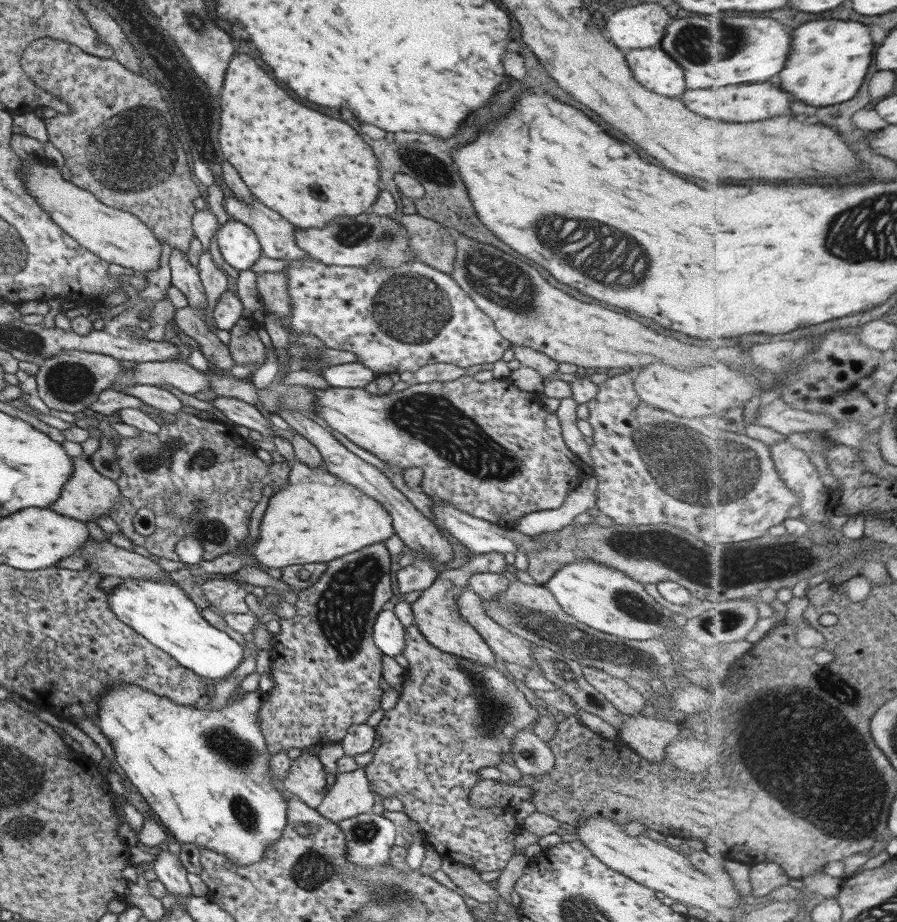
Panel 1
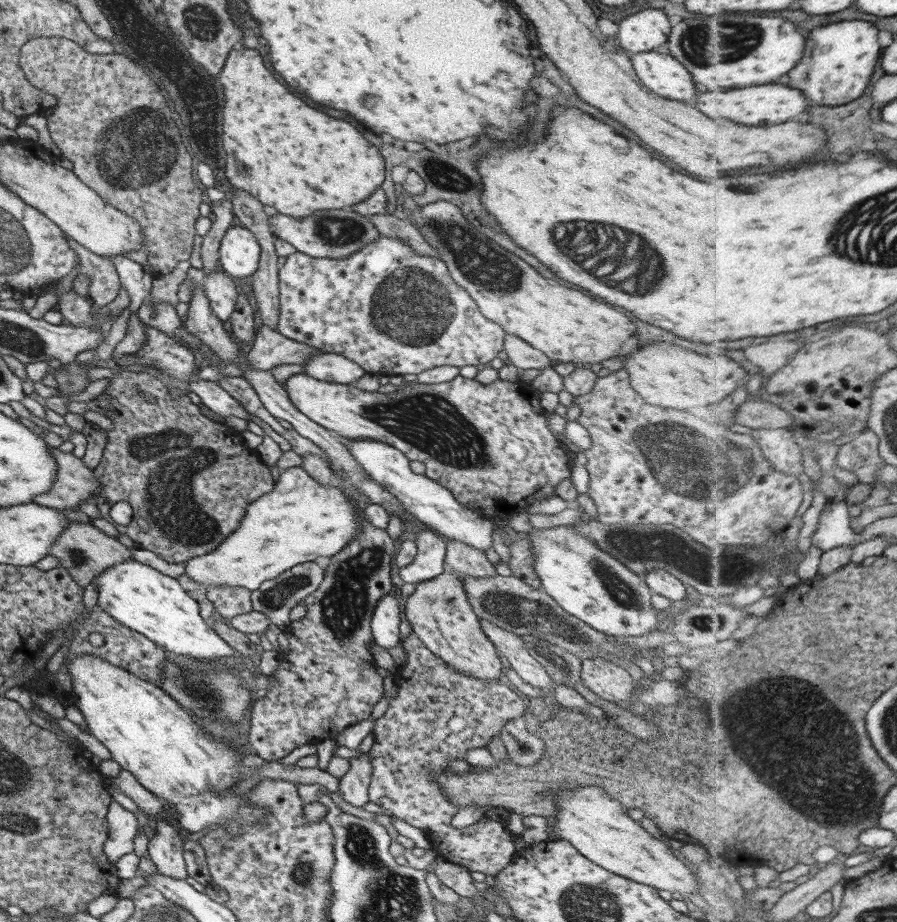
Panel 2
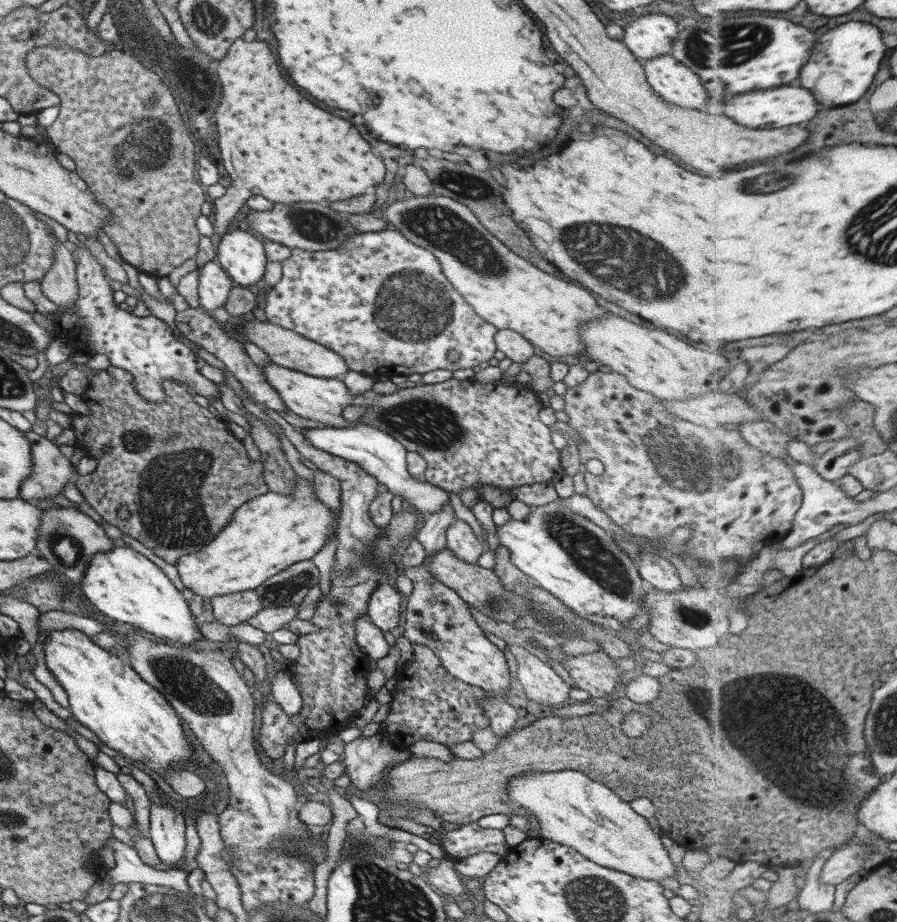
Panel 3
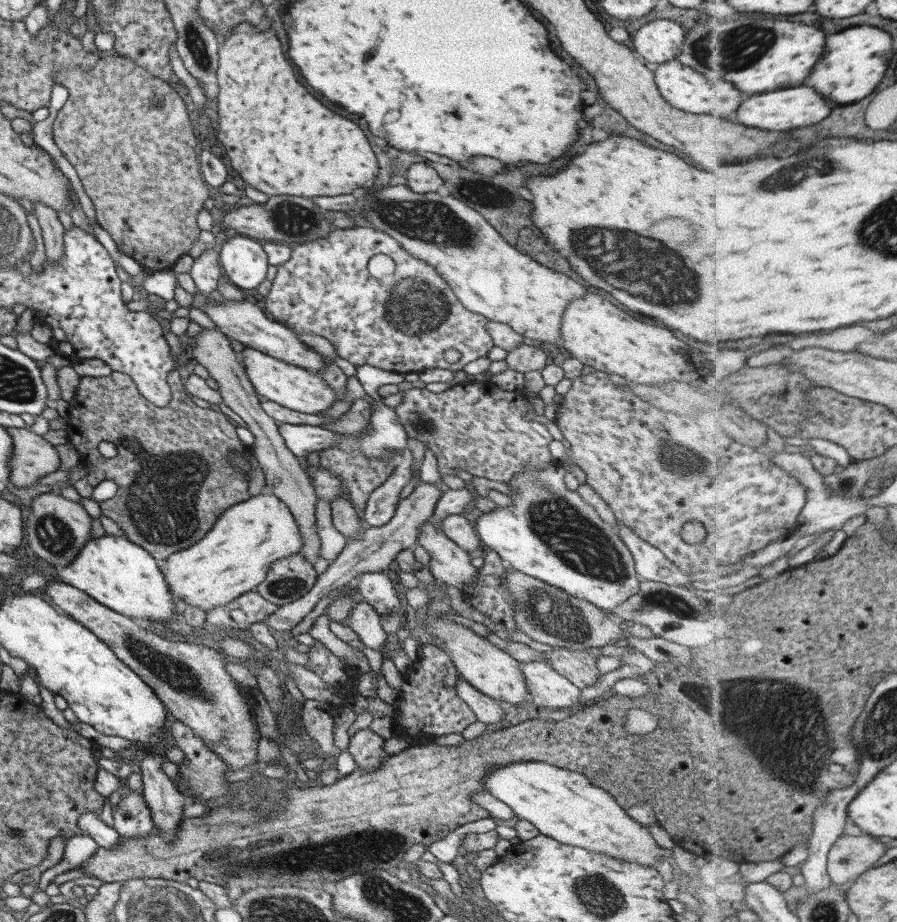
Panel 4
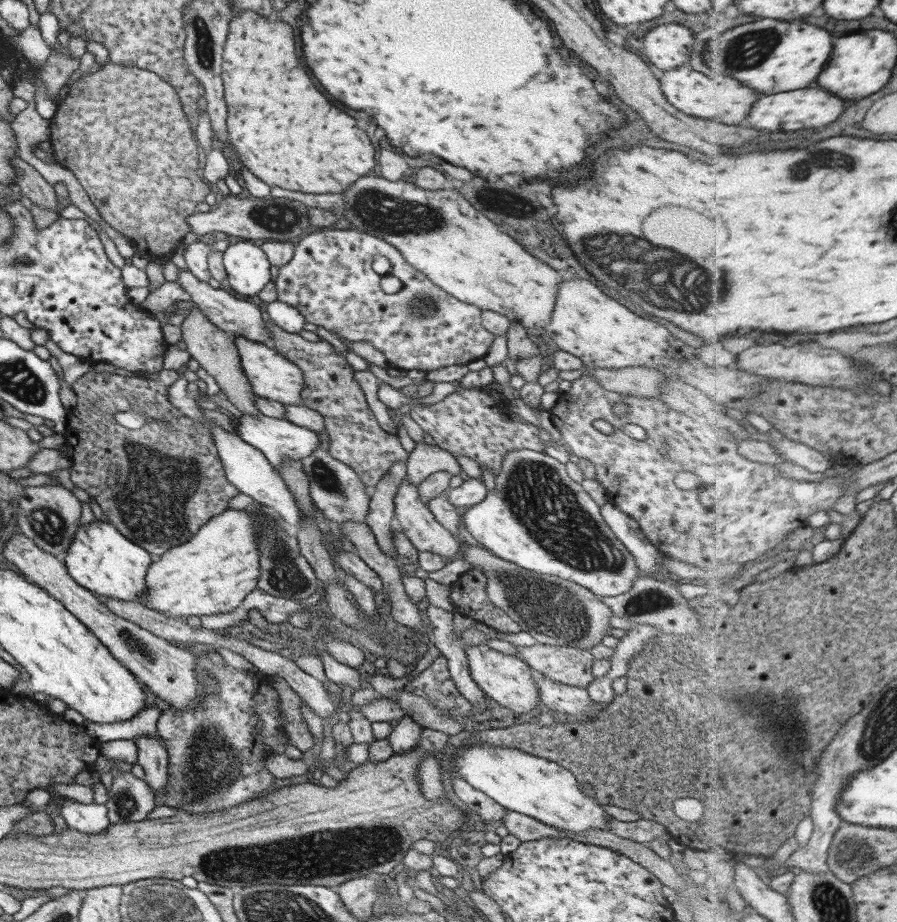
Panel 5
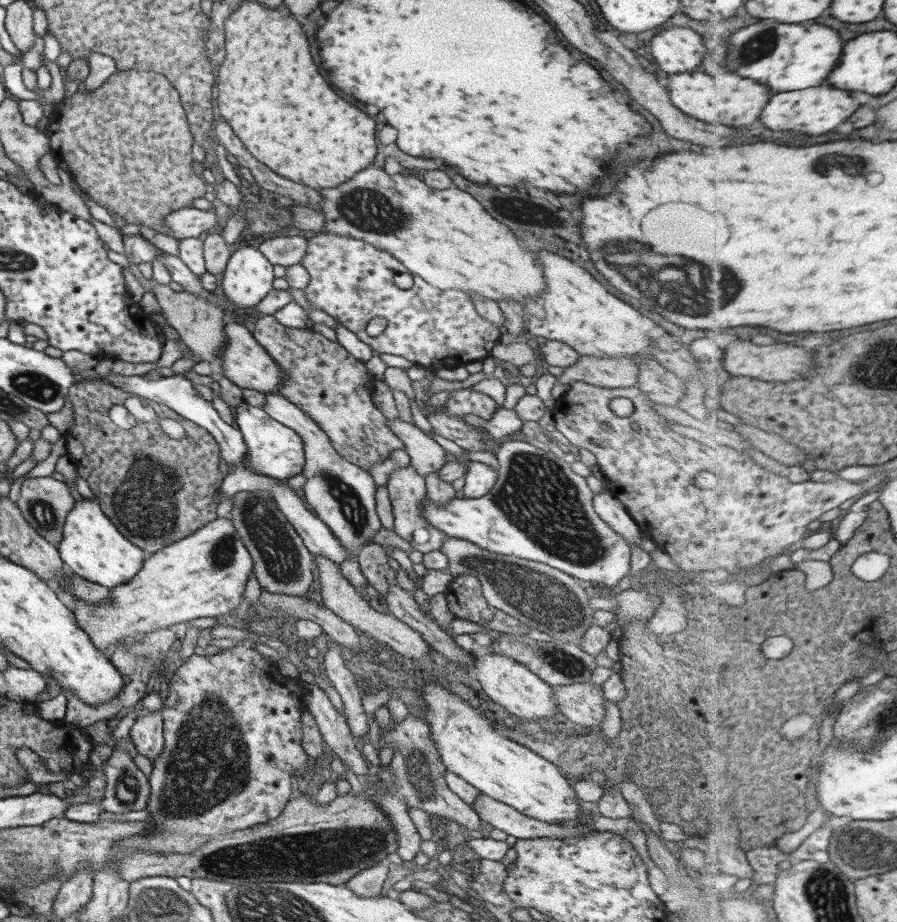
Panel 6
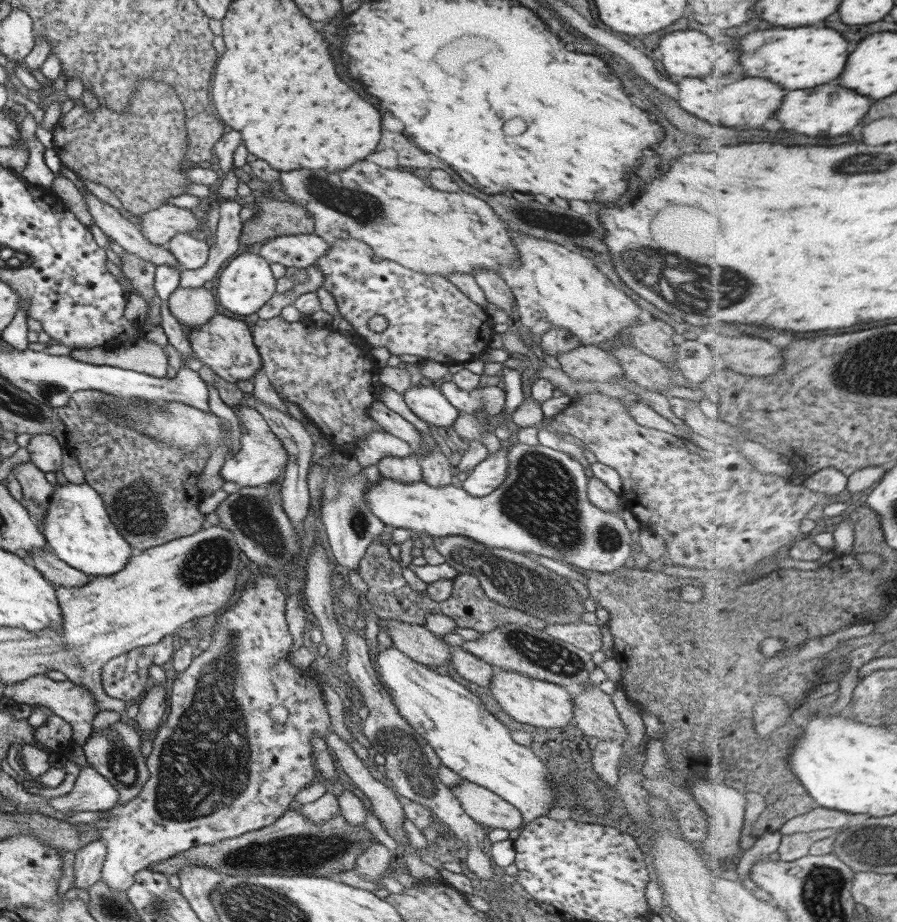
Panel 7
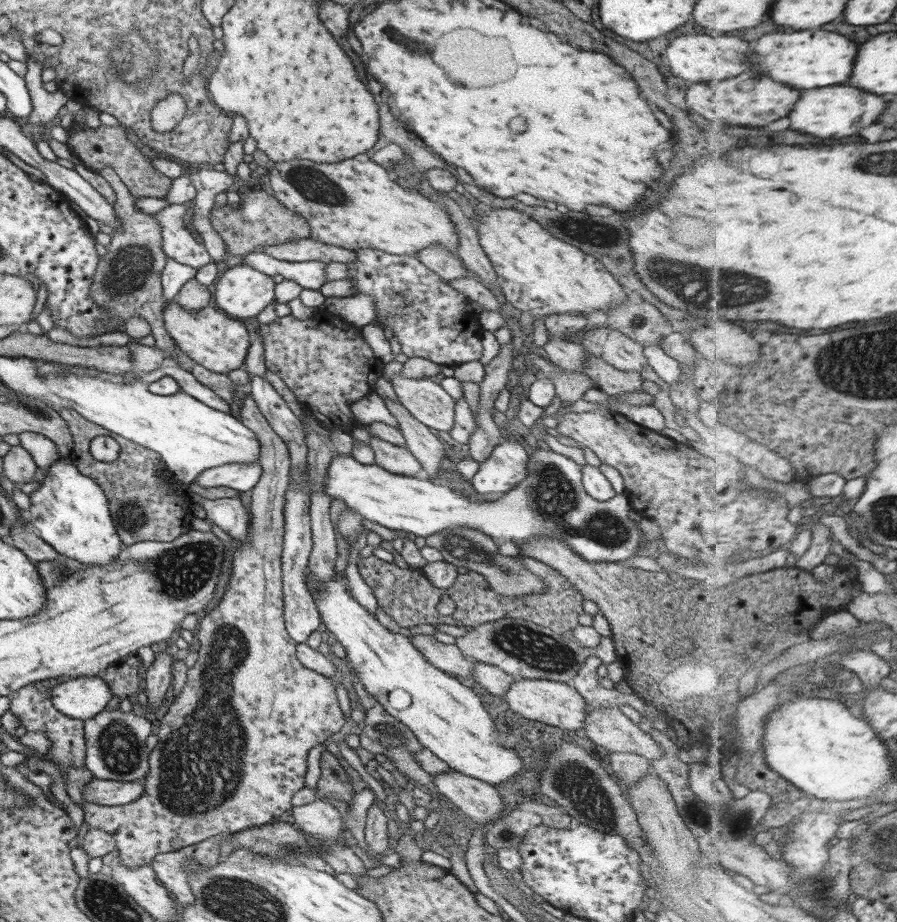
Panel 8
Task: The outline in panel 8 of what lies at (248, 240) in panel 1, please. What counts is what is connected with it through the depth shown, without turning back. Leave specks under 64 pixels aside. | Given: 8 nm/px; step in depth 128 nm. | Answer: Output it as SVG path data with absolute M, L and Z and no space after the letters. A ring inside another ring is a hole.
M239 264L220 276L214 288L214 302L232 319L258 316L275 301L275 283L271 276Z

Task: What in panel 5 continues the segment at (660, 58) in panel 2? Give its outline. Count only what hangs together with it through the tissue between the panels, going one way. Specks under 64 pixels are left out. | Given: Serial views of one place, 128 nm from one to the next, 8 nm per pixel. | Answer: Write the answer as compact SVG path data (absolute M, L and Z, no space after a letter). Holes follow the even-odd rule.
M684 66L664 72L664 76L659 81L664 96L668 98L667 101L674 104L678 110L682 110L684 114L714 120L714 122L722 120L724 124L740 124L742 120L748 118L754 104L760 100L760 94L754 88L742 84L736 78L704 76Z

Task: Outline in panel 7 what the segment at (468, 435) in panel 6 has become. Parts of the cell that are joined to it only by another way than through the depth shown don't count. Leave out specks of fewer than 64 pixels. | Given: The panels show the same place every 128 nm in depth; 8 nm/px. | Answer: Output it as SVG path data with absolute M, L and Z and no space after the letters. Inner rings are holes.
M446 381L442 383L440 390L446 394L450 404L453 404L459 411L471 415L476 411L484 411L492 417L505 408L505 390L497 385L479 386L476 390L468 392L458 388L455 382Z

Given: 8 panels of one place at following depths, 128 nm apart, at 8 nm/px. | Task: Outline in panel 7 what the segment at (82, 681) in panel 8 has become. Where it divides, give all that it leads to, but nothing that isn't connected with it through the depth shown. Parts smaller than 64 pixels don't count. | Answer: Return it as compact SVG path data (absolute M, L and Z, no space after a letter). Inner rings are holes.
M37 674L30 678L24 679L22 682L5 685L3 694L6 697L14 699L16 704L29 704L32 707L36 705L47 706L52 714L60 716L70 723L72 731L70 733L74 742L84 745L86 740L91 736L94 718L96 718L99 708L95 705L95 696L89 693L85 686L77 685L70 679L65 681L54 681L46 675Z

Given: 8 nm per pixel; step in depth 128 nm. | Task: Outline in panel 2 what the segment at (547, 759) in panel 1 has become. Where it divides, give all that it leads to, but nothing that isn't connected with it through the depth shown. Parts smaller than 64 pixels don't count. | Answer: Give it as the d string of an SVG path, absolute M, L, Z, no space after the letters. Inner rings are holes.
M524 716L512 719L500 731L508 756L516 764L524 766L539 761L546 748L544 740L526 729L525 719Z

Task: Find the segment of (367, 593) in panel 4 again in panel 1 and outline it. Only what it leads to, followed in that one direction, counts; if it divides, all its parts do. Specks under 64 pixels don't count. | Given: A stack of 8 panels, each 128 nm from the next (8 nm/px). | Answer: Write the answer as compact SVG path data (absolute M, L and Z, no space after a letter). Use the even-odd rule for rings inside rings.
M382 610L373 624L374 644L384 655L391 657L402 654L405 641L405 626L392 610Z

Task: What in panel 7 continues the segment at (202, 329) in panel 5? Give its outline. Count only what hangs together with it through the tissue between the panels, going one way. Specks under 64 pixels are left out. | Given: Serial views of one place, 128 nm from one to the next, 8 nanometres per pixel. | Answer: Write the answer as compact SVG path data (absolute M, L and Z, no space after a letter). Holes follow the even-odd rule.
M178 287L168 299L170 312L184 330L203 325L216 312L217 299L205 287Z

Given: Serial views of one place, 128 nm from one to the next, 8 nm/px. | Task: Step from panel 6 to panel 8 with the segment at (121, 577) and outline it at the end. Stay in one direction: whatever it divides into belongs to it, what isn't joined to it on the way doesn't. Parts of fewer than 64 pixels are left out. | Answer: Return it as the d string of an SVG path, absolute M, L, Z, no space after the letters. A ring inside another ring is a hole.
M64 458L54 462L47 471L42 486L29 495L30 527L58 554L85 565L107 565L122 552L124 543L116 533L102 488Z

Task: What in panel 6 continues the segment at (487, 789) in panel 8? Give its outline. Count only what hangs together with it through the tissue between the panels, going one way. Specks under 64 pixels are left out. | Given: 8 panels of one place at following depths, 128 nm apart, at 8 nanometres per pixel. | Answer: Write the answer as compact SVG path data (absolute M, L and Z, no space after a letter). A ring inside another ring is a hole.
M480 793L471 807L479 818L494 829L504 831L516 838L564 838L574 835L587 835L590 831L598 831L589 821L584 821L574 827L564 827L560 824L547 823L540 819L530 818L511 806Z

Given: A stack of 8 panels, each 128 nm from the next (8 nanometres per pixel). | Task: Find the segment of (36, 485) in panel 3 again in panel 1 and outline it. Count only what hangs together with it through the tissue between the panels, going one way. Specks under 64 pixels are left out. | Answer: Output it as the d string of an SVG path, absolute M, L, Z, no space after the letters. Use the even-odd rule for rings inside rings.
M72 457L72 476L70 482L60 492L60 498L50 506L58 514L74 518L80 522L95 522L99 518L110 516L120 506L120 490L114 480L103 476L92 466L90 460Z

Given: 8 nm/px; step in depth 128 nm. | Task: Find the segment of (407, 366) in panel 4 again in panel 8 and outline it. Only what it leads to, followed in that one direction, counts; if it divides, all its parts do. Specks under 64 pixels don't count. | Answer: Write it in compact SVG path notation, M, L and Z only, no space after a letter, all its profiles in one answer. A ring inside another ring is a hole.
M359 249L356 254L356 262L346 264L349 266L349 276L346 279L356 278L358 291L354 289L355 295L364 293L376 298L376 318L371 323L379 324L383 330L383 324L389 325L406 356L427 358L436 364L446 364L454 368L464 362L482 358L484 348L481 338L485 329L479 325L479 314L466 310L466 297L462 293L452 289L444 279L415 257L397 257L373 249Z

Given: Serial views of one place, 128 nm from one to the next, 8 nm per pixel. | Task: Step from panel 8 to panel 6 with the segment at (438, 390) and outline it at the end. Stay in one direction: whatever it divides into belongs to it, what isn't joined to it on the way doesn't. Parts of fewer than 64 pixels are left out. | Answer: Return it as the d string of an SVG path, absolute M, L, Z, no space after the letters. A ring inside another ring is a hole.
M498 407L496 414L490 420L480 418L476 414L465 414L462 419L478 430L486 428L494 438L502 438L502 436L520 431L523 425L523 420L520 420L514 409L504 409L504 407Z

